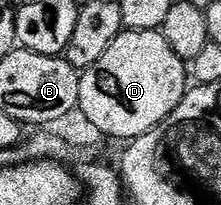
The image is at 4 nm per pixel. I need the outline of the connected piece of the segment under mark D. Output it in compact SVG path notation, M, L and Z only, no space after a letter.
M125 30L106 48L102 60L80 75L79 113L86 119L88 126L93 126L101 135L109 134L112 138L131 140L141 138L148 130L153 130L162 120L178 108L178 104L190 86L190 74L186 64L176 55L174 48L166 44L160 30Z

